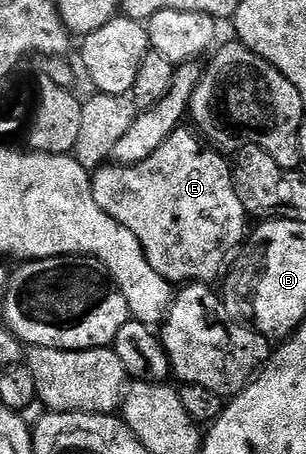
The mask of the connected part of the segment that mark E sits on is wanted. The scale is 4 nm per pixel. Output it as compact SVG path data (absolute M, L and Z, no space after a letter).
M186 130L173 131L168 141L150 154L148 161L133 163L131 167L107 165L99 167L92 175L96 205L136 235L152 269L172 285L215 282L248 233L248 216L236 193L231 164L227 160L225 163L216 152L209 151L214 150L209 146L202 147L203 140L193 130Z

